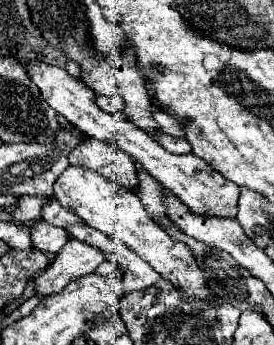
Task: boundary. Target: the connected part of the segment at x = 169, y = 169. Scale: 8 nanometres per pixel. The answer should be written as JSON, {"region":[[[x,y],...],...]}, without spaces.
{"region":[[[32,60],[26,64],[26,72],[30,80],[40,88],[42,98],[52,106],[58,114],[62,114],[70,124],[78,126],[84,134],[96,140],[114,140],[122,150],[126,150],[132,160],[140,162],[166,190],[170,190],[176,198],[180,198],[190,212],[198,216],[218,216],[218,218],[236,218],[238,212],[238,196],[240,188],[226,180],[220,172],[216,172],[208,162],[200,160],[194,154],[176,156],[166,152],[158,142],[154,142],[146,132],[134,128],[122,114],[108,114],[94,104],[96,94],[78,78],[70,76],[64,68]]]}

